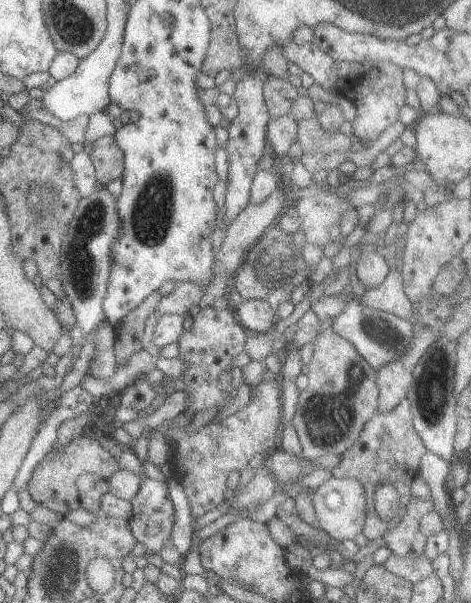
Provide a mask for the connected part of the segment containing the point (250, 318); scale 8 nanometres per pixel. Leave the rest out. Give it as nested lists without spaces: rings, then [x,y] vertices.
[[[248,299],[241,301],[233,309],[240,326],[248,332],[266,333],[273,329],[277,320],[275,310],[270,308],[266,300]]]

